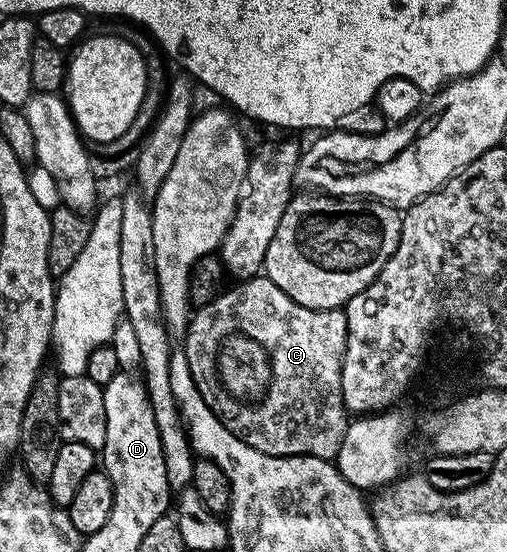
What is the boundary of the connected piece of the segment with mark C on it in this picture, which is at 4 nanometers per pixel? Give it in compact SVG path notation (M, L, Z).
M265 274L251 276L249 280L243 280L235 283L235 285L235 288L232 289L231 292L226 292L227 290L219 291L212 302L208 302L191 315L185 336L192 336L192 338L202 338L202 334L206 334L206 336L220 336L220 334L226 334L226 332L230 332L230 330L242 330L242 328L244 328L248 334L254 334L258 340L262 340L264 344L268 344L270 350L272 350L272 356L274 356L274 390L272 390L272 404L274 404L274 402L282 402L282 404L286 402L286 404L290 404L290 426L288 426L288 428L266 428L266 449L262 452L264 454L272 454L273 456L315 456L321 460L333 461L340 450L340 442L344 442L344 434L346 433L348 423L348 413L344 406L344 394L340 386L342 359L344 358L346 339L348 338L345 311L343 311L342 308L319 310L317 308L305 308L304 306L300 306L295 300L288 298L288 294L284 294L284 290L280 290L280 286L276 286L276 282L272 282Z

